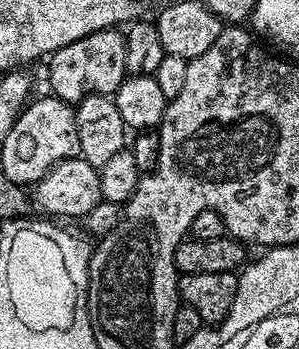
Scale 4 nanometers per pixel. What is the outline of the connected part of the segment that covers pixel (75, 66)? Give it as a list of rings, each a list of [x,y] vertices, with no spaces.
[[[109,29],[90,33],[70,45],[59,47],[57,51],[52,52],[47,63],[51,94],[62,101],[75,105],[88,95],[115,96],[128,75],[124,31]]]

